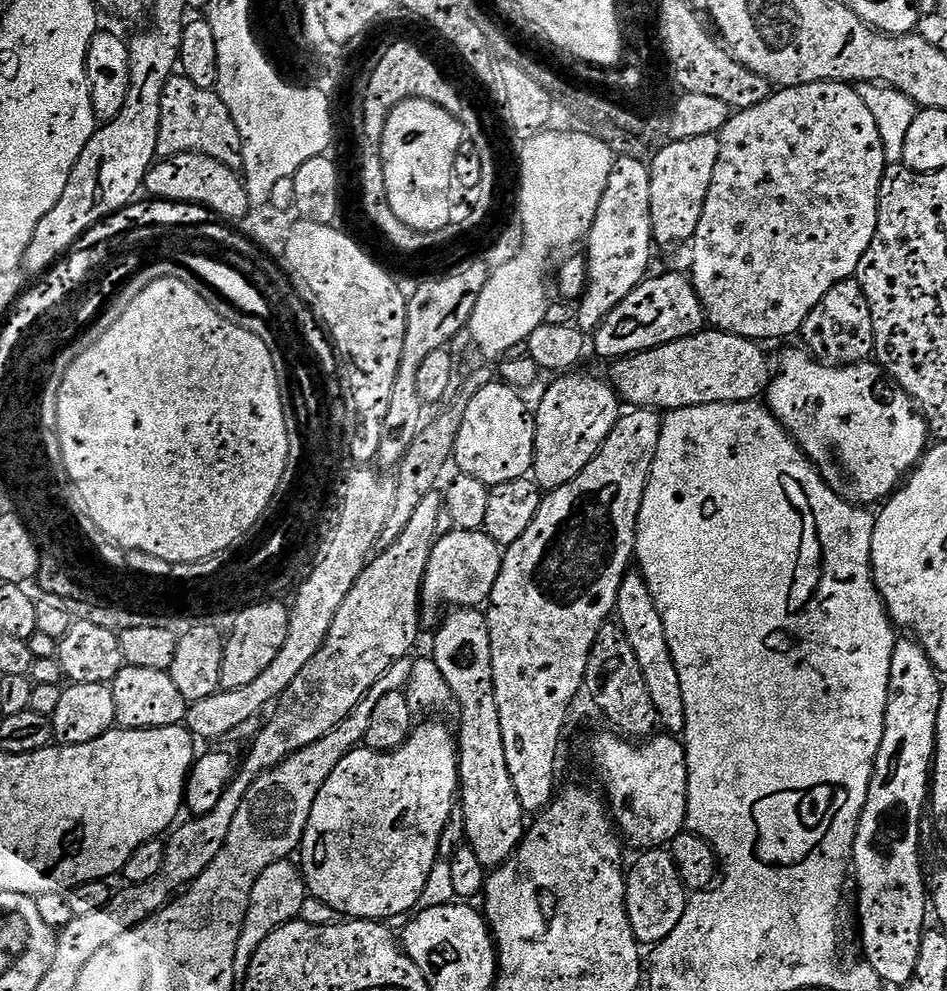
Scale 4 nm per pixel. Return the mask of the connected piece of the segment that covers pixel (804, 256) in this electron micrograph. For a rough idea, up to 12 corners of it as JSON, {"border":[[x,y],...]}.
{"border":[[851,83],[732,114],[692,247],[765,342],[855,277],[886,167]]}

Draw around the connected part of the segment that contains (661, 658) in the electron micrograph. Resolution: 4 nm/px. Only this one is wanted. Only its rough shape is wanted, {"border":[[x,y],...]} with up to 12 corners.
{"border":[[639,571],[615,615],[642,666],[659,723],[684,730],[684,695],[666,630]]}

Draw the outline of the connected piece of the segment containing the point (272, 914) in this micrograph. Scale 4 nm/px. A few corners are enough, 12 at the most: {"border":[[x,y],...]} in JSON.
{"border":[[291,859],[254,882],[236,947],[237,973],[303,913],[306,880]]}

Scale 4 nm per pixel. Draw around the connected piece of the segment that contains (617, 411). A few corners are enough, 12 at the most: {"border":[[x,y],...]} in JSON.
{"border":[[560,374],[535,405],[534,480],[563,489],[622,415],[607,379]]}

